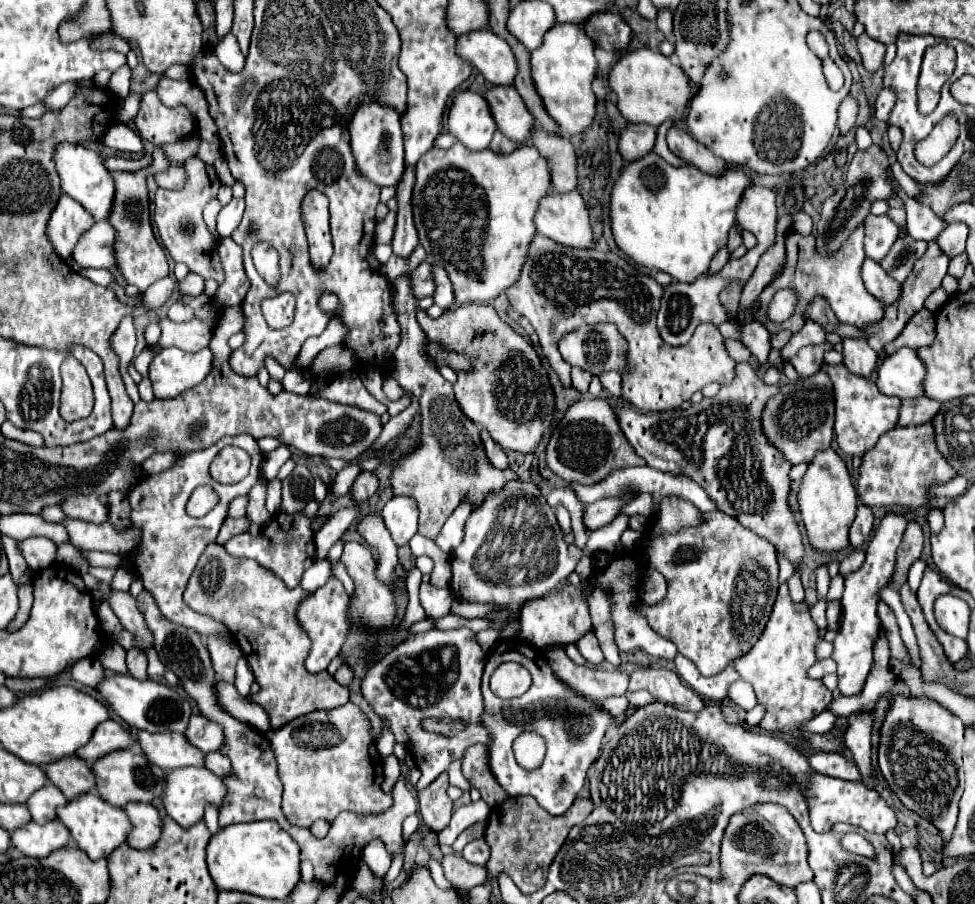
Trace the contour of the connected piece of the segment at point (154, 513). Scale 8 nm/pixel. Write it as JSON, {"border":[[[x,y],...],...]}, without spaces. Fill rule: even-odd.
{"border":[[[253,436],[225,438],[225,440],[219,440],[217,444],[213,444],[211,448],[205,448],[205,450],[175,452],[175,462],[171,468],[167,468],[159,474],[145,474],[135,484],[135,488],[129,492],[129,504],[131,504],[129,524],[131,524],[131,528],[139,530],[139,544],[135,546],[135,554],[131,560],[131,572],[143,580],[145,590],[155,596],[159,610],[167,620],[181,624],[181,626],[187,626],[187,628],[193,628],[203,638],[217,634],[223,640],[227,640],[229,644],[235,644],[233,636],[227,632],[225,624],[219,624],[219,620],[213,620],[211,616],[203,616],[203,614],[191,610],[183,602],[183,590],[185,590],[185,584],[187,584],[199,556],[217,538],[217,532],[219,532],[223,520],[227,518],[229,502],[241,494],[247,494],[253,488],[253,484],[259,480],[261,458],[263,458],[263,454],[261,454],[257,440]],[[227,444],[243,448],[245,452],[249,452],[249,456],[253,460],[249,476],[243,478],[243,482],[233,484],[233,486],[223,486],[223,484],[215,482],[209,474],[211,460]],[[201,484],[209,484],[219,494],[219,504],[207,516],[191,518],[185,512],[185,504],[187,504],[191,492]]]}

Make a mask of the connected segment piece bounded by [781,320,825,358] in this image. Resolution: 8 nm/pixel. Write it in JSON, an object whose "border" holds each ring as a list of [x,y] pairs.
{"border":[[[809,320],[809,322],[803,326],[803,330],[797,332],[797,334],[793,334],[791,340],[781,348],[781,354],[783,354],[783,358],[793,358],[799,348],[809,346],[809,344],[823,344],[823,342],[825,342],[825,332],[823,332],[823,328],[821,328],[817,322]]]}

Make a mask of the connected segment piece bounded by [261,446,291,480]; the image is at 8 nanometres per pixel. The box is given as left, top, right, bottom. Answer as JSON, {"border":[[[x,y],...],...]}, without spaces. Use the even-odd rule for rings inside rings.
{"border":[[[281,446],[281,448],[273,450],[273,452],[269,452],[269,454],[265,456],[265,468],[261,468],[263,478],[265,478],[265,480],[273,480],[273,478],[277,476],[277,472],[279,472],[281,464],[283,464],[285,460],[289,460],[289,458],[291,458],[291,454],[289,454],[289,448],[287,448],[287,446]]]}

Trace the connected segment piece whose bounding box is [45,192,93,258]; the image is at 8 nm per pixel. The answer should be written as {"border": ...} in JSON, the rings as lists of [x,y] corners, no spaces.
{"border":[[[65,192],[59,196],[49,220],[47,220],[47,238],[51,240],[55,252],[61,258],[71,258],[71,250],[77,244],[81,232],[93,224],[93,216]]]}

